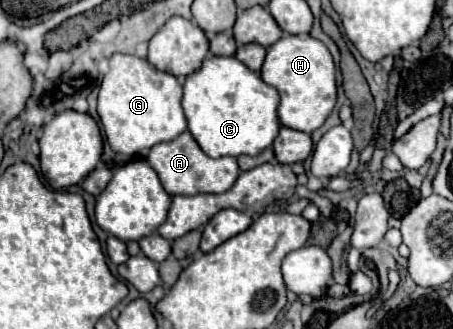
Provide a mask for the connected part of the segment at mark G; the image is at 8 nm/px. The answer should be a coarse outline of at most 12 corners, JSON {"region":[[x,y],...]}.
{"region":[[114,53],[98,93],[110,149],[146,155],[186,131],[182,85]]}

